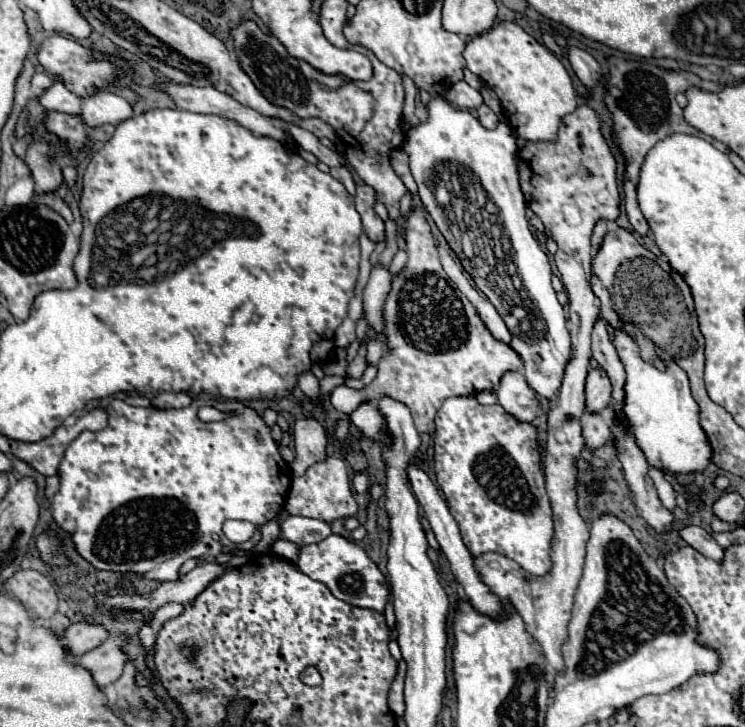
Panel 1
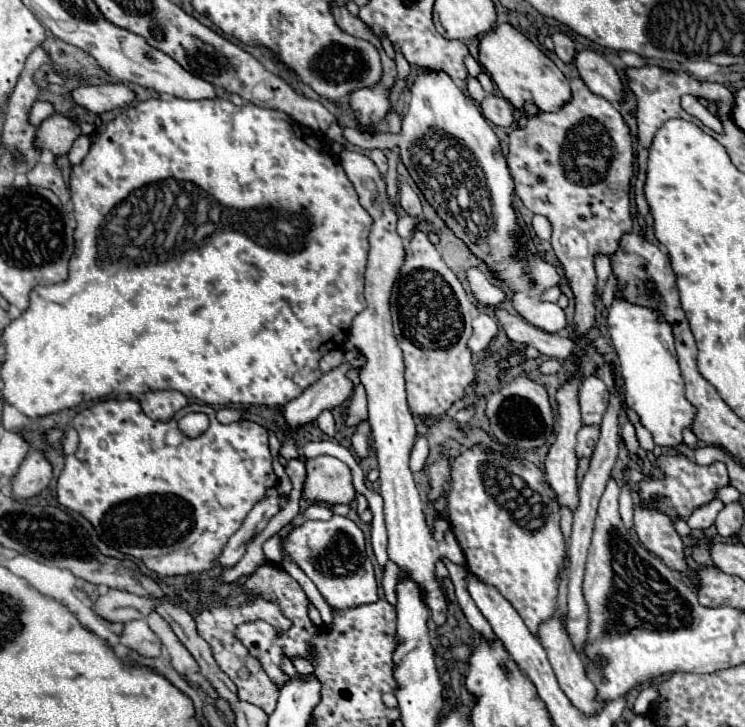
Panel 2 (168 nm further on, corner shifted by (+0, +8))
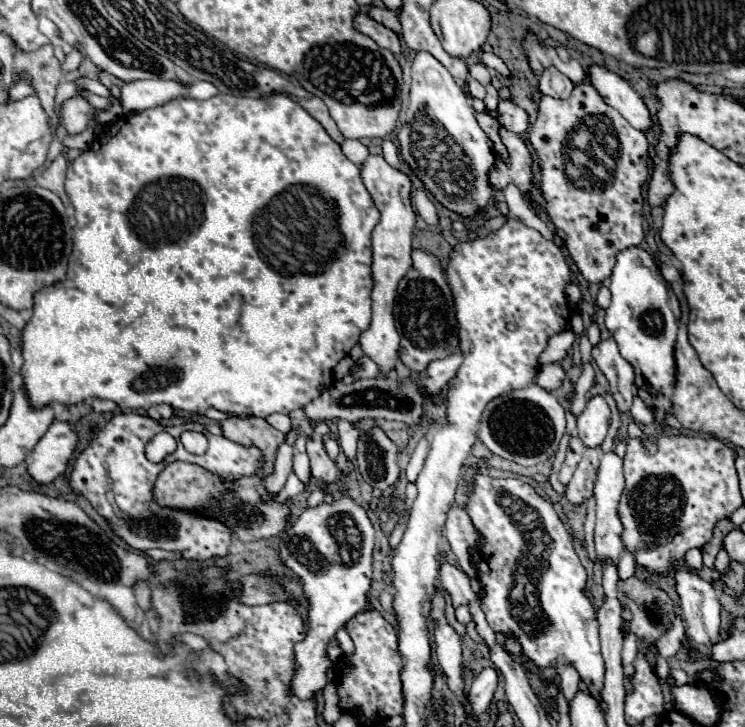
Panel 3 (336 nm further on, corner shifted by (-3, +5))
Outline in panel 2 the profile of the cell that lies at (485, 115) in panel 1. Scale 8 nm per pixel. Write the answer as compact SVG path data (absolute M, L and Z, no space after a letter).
M489 94L481 102L481 112L489 122L493 122L497 126L511 126L513 124L513 106L501 96Z

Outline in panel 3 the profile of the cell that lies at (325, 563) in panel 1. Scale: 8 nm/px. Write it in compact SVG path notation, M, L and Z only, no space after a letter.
M336 495L332 503L320 503L316 507L306 507L302 515L296 519L294 525L290 525L282 537L280 537L280 557L282 561L302 579L304 591L310 603L308 611L308 623L310 629L306 633L306 639L296 643L296 677L292 681L292 691L300 699L314 699L318 691L326 687L326 669L330 665L330 659L326 657L328 639L336 635L338 629L342 629L356 613L364 611L366 607L366 595L372 581L372 560L374 549L374 527L366 515L366 511L348 495Z

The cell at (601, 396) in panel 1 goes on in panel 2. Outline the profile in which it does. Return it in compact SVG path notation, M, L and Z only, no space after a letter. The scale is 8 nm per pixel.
M587 376L579 388L579 406L585 424L599 424L609 406L609 390L599 376Z

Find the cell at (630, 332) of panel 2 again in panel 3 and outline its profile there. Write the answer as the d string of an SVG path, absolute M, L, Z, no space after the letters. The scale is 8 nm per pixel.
M640 247L622 249L616 255L616 265L610 275L610 291L612 291L612 303L606 309L606 329L612 333L614 341L618 343L622 357L634 365L638 395L652 409L654 419L658 423L664 423L662 421L664 413L672 411L670 397L674 393L674 371L676 371L674 341L676 341L679 329L678 320L681 315L679 302L662 277L655 257Z

